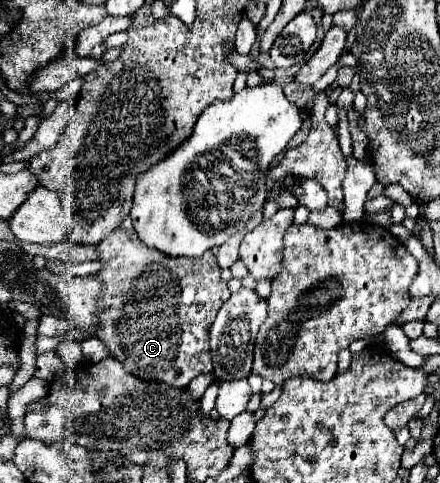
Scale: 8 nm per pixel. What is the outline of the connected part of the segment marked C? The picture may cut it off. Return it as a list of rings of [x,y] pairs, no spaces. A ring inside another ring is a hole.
[[[117,227],[105,241],[93,245],[93,249],[99,253],[97,261],[103,263],[103,269],[91,275],[101,281],[101,293],[97,299],[97,317],[101,325],[93,331],[93,337],[105,343],[109,357],[117,359],[131,375],[139,379],[167,383],[177,389],[187,387],[197,375],[213,373],[209,329],[217,311],[231,295],[227,283],[221,279],[221,267],[217,265],[215,255],[205,251],[199,261],[189,261],[189,257],[165,257],[165,253],[157,253],[157,249],[143,245],[135,229],[123,227]]]

